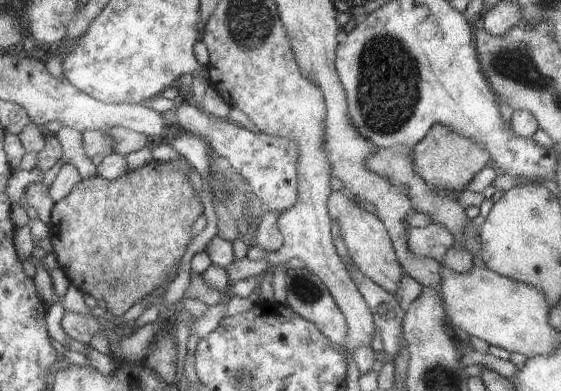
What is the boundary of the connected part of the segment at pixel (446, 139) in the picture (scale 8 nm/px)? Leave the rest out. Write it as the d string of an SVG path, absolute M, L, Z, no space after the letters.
M443 124L431 126L426 136L410 152L413 154L413 169L416 174L435 191L450 189L452 192L462 193L480 170L492 165L488 151L481 144Z

